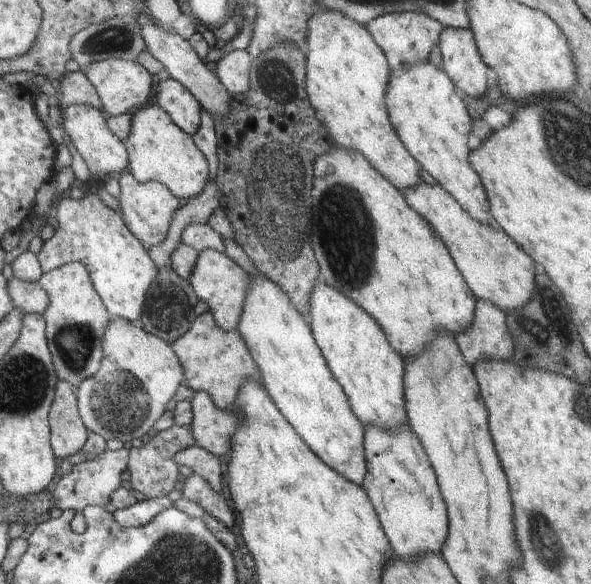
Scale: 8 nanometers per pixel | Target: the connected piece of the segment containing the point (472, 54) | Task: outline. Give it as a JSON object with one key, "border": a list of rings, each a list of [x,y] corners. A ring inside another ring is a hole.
{"border":[[[446,27],[446,32],[440,41],[441,55],[443,55],[443,70],[457,89],[471,98],[481,98],[487,87],[487,63],[480,55],[479,47],[476,45],[475,35],[465,29],[451,29]]]}

